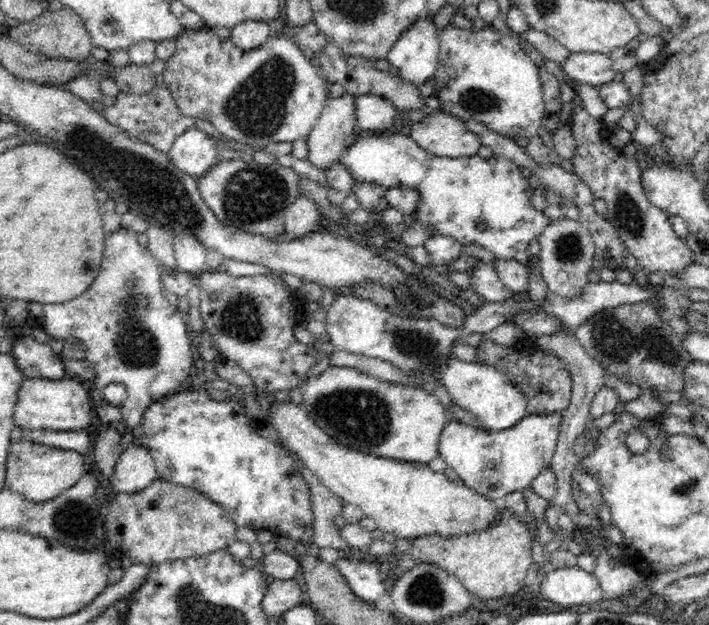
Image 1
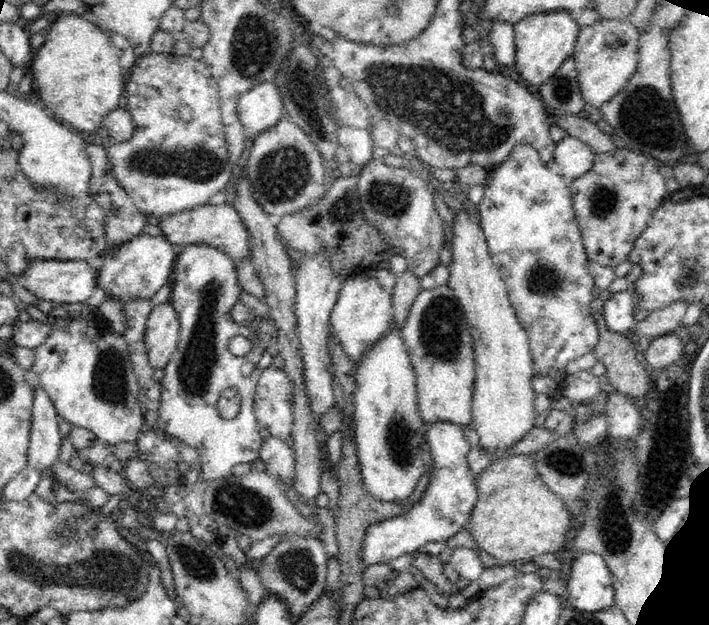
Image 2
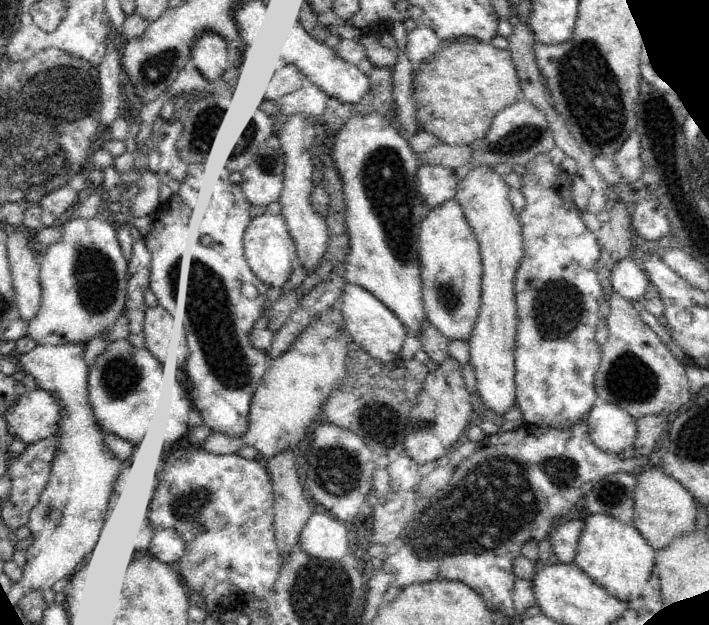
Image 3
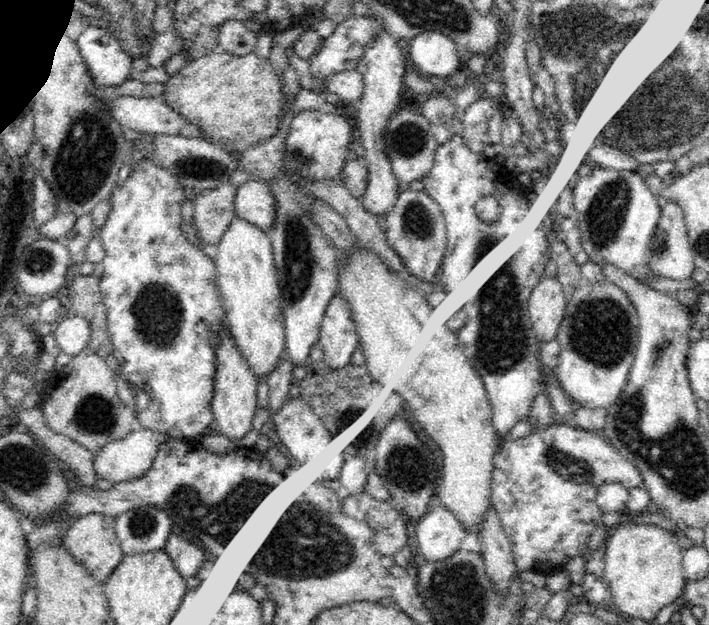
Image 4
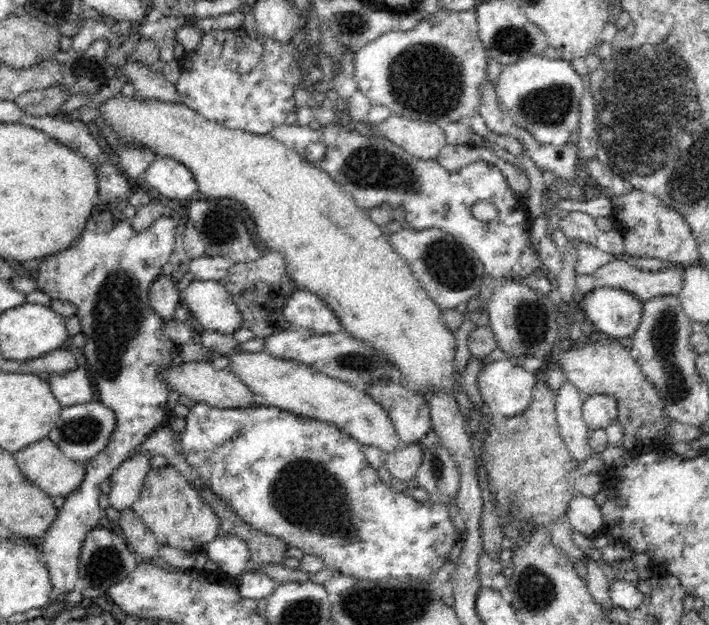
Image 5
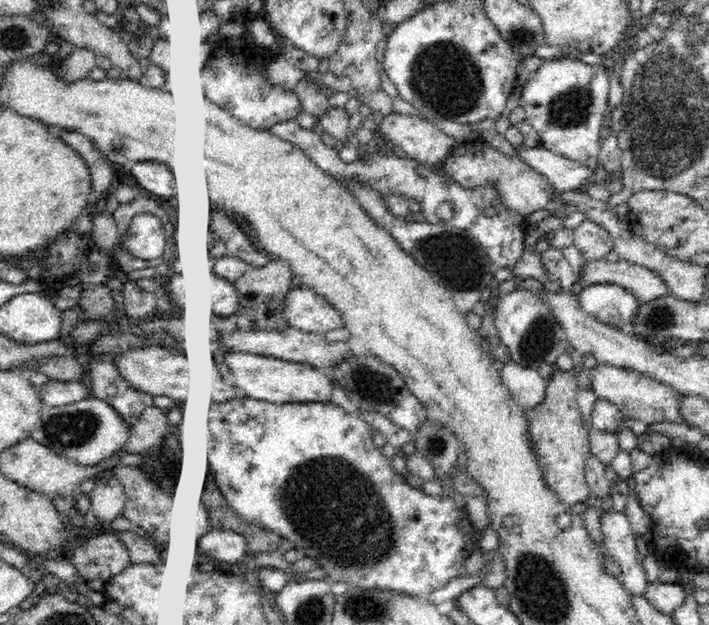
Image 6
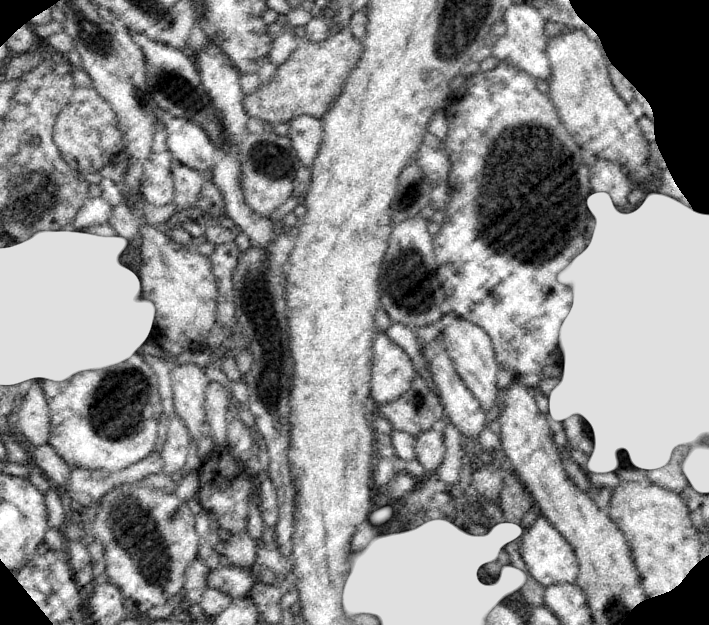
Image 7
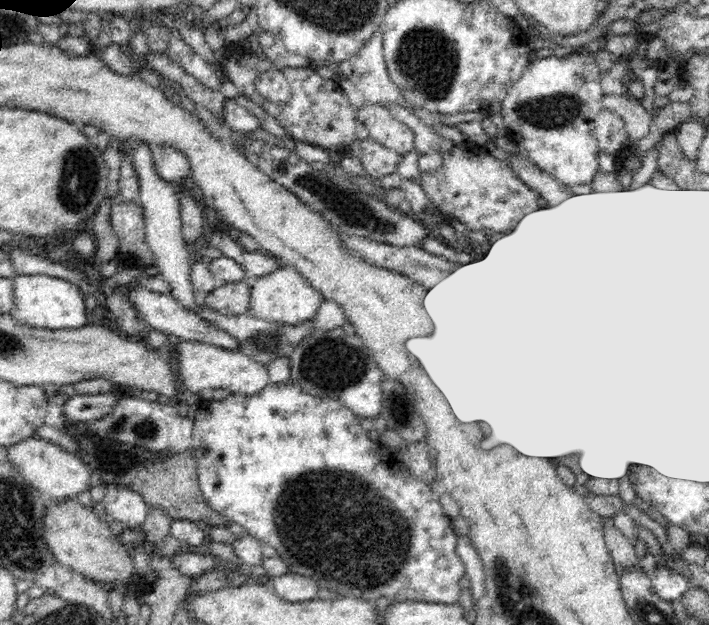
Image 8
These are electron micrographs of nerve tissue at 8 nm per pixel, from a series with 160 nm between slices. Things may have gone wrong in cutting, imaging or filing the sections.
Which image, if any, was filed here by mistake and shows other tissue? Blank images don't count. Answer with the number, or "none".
none

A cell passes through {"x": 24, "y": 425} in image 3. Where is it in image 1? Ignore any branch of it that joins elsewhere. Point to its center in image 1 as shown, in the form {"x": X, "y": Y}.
{"x": 415, "y": 56}

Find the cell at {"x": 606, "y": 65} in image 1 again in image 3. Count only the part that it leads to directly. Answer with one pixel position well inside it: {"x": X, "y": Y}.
{"x": 25, "y": 269}

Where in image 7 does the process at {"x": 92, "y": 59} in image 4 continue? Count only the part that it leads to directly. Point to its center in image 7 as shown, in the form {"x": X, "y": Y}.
{"x": 524, "y": 43}

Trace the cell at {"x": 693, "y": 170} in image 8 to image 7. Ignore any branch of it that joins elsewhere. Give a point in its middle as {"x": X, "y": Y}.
{"x": 17, "y": 180}

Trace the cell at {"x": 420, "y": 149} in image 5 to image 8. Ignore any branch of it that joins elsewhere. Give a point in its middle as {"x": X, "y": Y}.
{"x": 394, "y": 135}

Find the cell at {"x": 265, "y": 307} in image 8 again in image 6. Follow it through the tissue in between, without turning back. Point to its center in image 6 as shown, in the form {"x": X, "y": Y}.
{"x": 306, "y": 311}

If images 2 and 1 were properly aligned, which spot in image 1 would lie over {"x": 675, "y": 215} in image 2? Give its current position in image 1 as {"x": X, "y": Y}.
{"x": 159, "y": 586}

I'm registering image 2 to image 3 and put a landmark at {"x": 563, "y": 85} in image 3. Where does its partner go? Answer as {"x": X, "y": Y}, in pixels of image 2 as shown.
{"x": 587, "y": 505}

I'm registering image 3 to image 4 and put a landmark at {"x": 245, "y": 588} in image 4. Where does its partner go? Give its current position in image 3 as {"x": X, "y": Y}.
{"x": 530, "y": 555}

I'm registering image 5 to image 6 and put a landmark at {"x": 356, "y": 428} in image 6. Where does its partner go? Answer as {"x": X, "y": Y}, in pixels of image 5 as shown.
{"x": 345, "y": 428}

